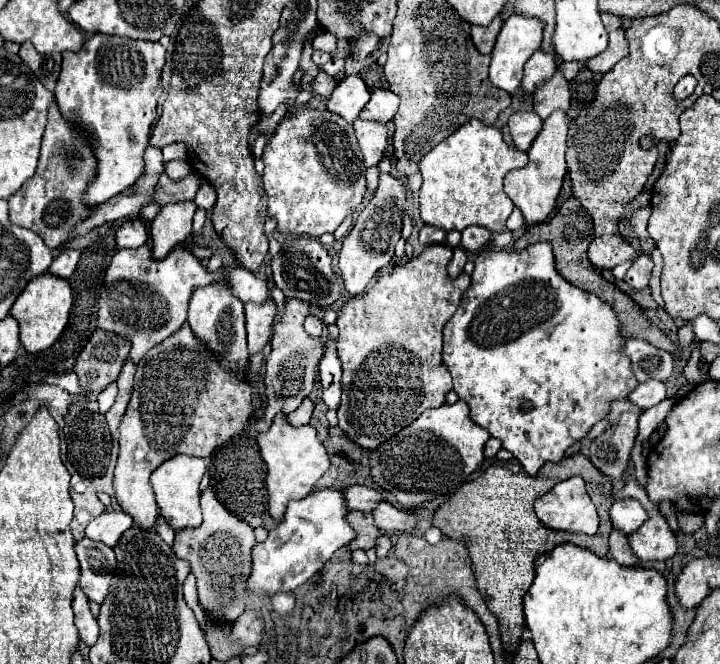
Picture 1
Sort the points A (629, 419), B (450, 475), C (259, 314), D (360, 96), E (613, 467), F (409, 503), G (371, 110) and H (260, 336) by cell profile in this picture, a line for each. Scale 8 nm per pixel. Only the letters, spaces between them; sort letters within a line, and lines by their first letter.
A E
B F
C H
D
G

